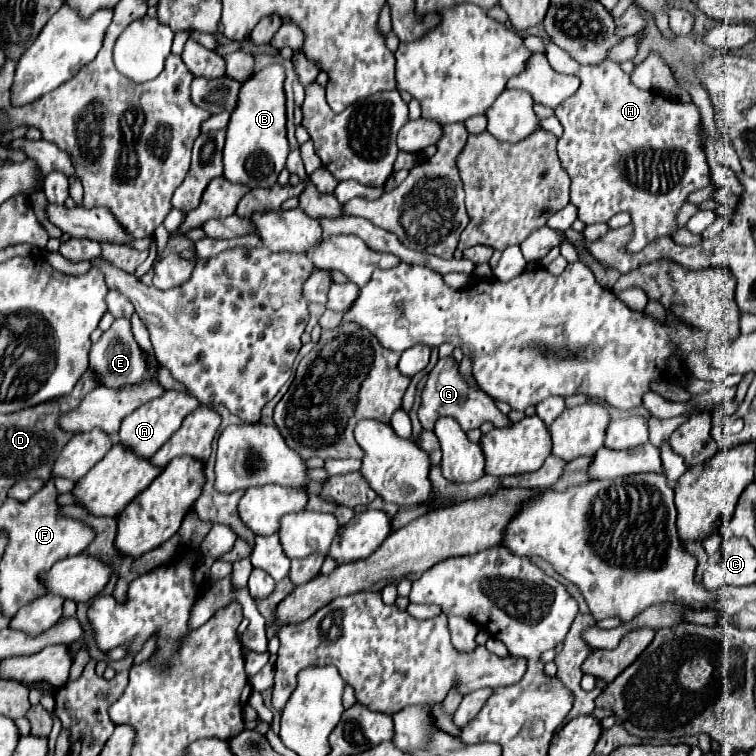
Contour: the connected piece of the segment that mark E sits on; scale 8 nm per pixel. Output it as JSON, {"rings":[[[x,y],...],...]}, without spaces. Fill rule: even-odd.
{"rings":[[[115,319],[115,325],[101,335],[101,339],[91,347],[89,353],[89,367],[99,373],[99,379],[107,387],[121,387],[121,385],[133,385],[145,377],[145,363],[139,351],[137,341],[131,333],[129,319]]]}

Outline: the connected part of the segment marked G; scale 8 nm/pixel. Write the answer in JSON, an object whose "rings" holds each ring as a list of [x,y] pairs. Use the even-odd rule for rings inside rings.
{"rings":[[[453,357],[439,359],[439,363],[429,373],[429,379],[427,379],[427,385],[423,389],[421,399],[423,399],[423,403],[421,403],[417,415],[419,415],[421,427],[425,431],[433,431],[435,421],[439,417],[443,417],[443,415],[445,417],[453,417],[461,425],[463,431],[477,429],[477,427],[481,427],[487,421],[493,423],[495,427],[507,427],[507,425],[511,425],[511,419],[497,409],[495,401],[491,397],[487,397],[487,393],[483,393],[479,387],[467,383],[467,379],[459,373],[459,363]]]}

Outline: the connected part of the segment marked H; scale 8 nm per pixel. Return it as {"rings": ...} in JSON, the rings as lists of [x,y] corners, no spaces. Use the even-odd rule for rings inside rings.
{"rings":[[[551,41],[545,43],[545,55],[561,73],[571,73],[581,79],[577,93],[555,109],[555,115],[565,129],[557,143],[557,153],[563,169],[571,177],[571,203],[579,209],[579,219],[587,225],[605,223],[619,211],[629,211],[635,225],[633,243],[629,243],[629,251],[633,253],[645,249],[655,237],[671,237],[679,229],[677,213],[687,203],[687,197],[711,183],[711,169],[699,135],[699,107],[695,103],[675,103],[663,93],[635,87],[631,77],[615,61],[605,61],[603,65],[579,65]]]}

